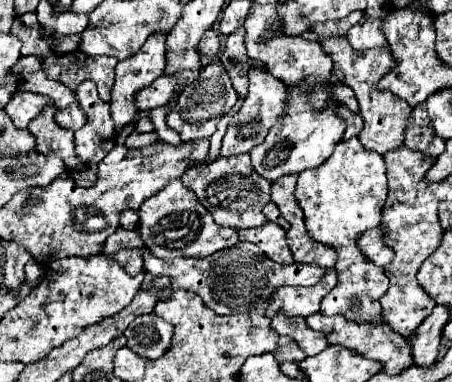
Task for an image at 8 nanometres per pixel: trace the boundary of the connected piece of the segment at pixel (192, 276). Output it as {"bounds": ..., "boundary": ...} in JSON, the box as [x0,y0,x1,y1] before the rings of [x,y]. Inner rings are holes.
{"bounds":[105,228,327,314],"boundary":[[[119,228],[115,234],[111,234],[105,242],[105,254],[113,254],[121,248],[143,248],[143,260],[145,270],[153,276],[169,276],[171,286],[163,288],[159,292],[161,298],[169,298],[173,290],[187,290],[193,294],[199,294],[203,302],[215,310],[217,314],[239,314],[255,308],[259,302],[265,302],[271,292],[279,286],[313,286],[317,284],[327,270],[315,264],[299,264],[293,262],[289,266],[277,264],[269,260],[255,244],[251,242],[237,242],[233,248],[219,250],[207,258],[175,258],[175,260],[161,260],[155,258],[139,238],[139,234],[133,234],[131,230]]]}

